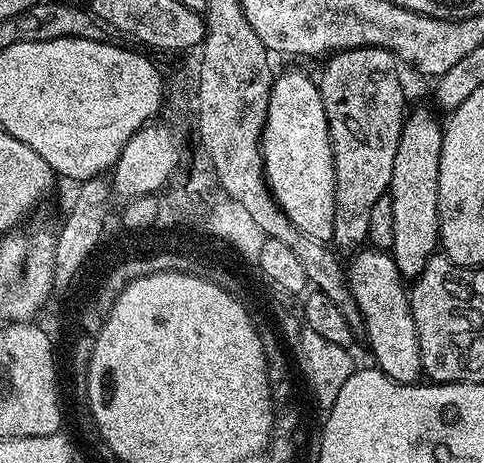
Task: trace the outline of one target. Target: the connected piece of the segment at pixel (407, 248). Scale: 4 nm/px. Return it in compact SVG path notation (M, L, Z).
M417 107L405 116L399 149L395 149L395 169L391 169L388 194L395 237L391 254L406 281L418 279L439 247L439 157L443 149L443 123L436 110Z

